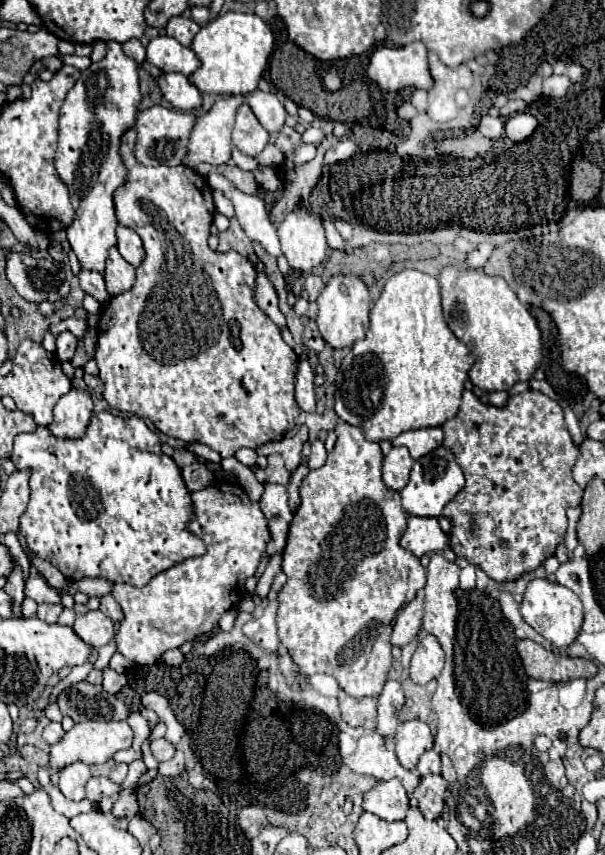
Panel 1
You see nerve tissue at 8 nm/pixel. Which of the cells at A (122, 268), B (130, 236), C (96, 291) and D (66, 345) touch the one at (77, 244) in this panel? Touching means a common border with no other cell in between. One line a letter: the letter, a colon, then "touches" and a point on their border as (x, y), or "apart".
A: touches (106, 257)
B: touches (115, 235)
C: touches (92, 270)
D: apart

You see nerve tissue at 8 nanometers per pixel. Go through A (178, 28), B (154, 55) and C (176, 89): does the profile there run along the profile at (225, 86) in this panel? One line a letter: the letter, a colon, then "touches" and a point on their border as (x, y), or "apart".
A: touches (194, 35)
B: touches (197, 57)
C: touches (196, 87)

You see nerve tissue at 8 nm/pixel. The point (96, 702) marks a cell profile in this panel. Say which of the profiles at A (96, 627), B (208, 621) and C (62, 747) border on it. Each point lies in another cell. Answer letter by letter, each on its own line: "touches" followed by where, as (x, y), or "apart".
A: apart
B: apart
C: touches (100, 721)

